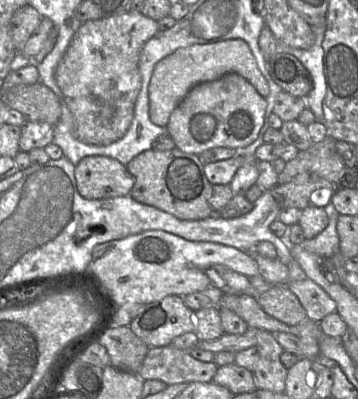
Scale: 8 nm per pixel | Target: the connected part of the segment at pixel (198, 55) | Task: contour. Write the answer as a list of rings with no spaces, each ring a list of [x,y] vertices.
[[[240,38],[210,44],[194,44],[180,48],[158,61],[149,83],[149,118],[158,126],[167,126],[173,110],[183,100],[191,88],[200,83],[214,81],[229,73],[237,73],[246,78],[267,98],[270,88],[260,72],[255,56],[249,45]]]

